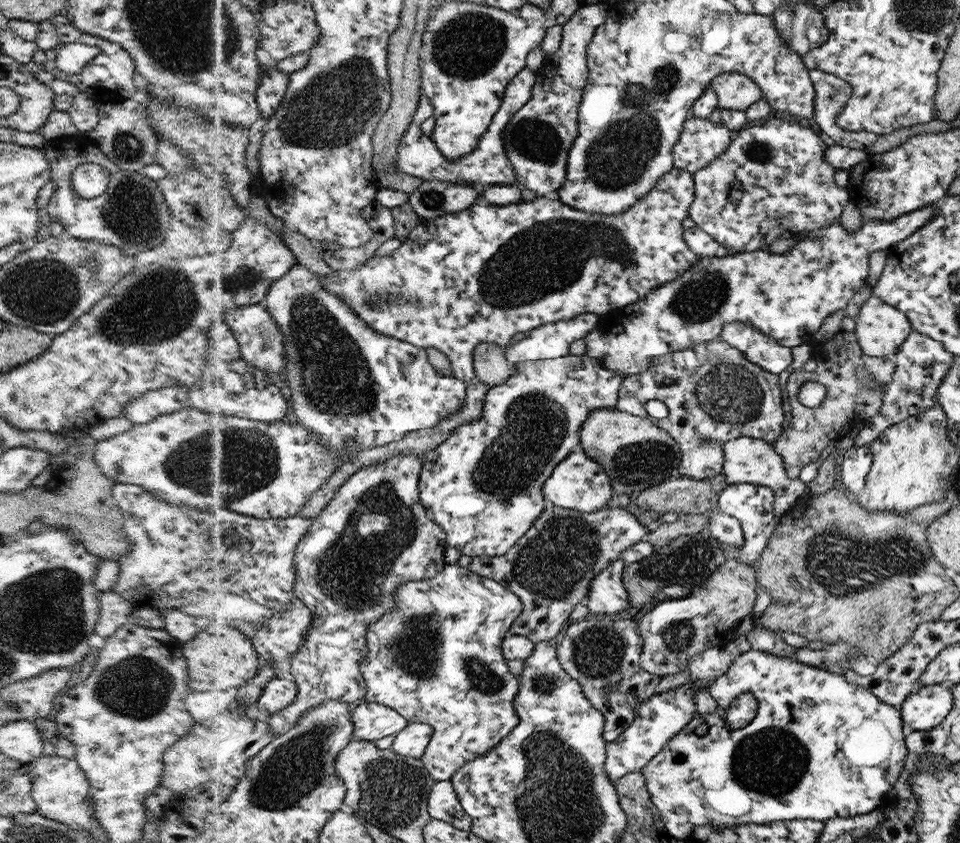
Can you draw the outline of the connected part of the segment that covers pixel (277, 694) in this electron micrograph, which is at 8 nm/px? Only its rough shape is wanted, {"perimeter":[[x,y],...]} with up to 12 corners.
{"perimeter":[[279,676],[265,688],[258,705],[274,715],[291,706],[299,684]]}

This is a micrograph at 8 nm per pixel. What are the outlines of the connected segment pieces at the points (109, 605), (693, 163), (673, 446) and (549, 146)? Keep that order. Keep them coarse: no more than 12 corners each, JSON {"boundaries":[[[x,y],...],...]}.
{"boundaries":[[[117,592],[101,593],[95,633],[107,639],[135,609]],[[690,117],[675,165],[694,174],[731,146],[731,129]],[[592,411],[581,449],[639,494],[677,473],[679,444],[649,417]],[[609,4],[562,25],[531,99],[503,130],[520,188],[560,190],[587,48]]]}

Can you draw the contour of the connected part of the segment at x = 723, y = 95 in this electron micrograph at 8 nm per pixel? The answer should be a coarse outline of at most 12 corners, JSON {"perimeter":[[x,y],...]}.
{"perimeter":[[741,72],[711,80],[720,108],[744,111],[763,98]]}

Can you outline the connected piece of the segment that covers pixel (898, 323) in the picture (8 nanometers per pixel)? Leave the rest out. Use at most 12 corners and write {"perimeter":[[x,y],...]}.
{"perimeter":[[874,295],[855,322],[859,348],[896,356],[912,332],[904,313]]}

